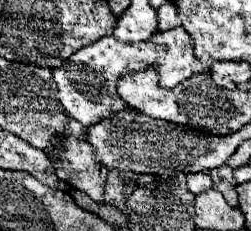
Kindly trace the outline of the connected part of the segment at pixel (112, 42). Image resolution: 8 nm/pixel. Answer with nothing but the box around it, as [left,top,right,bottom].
[54,27,210,127]

